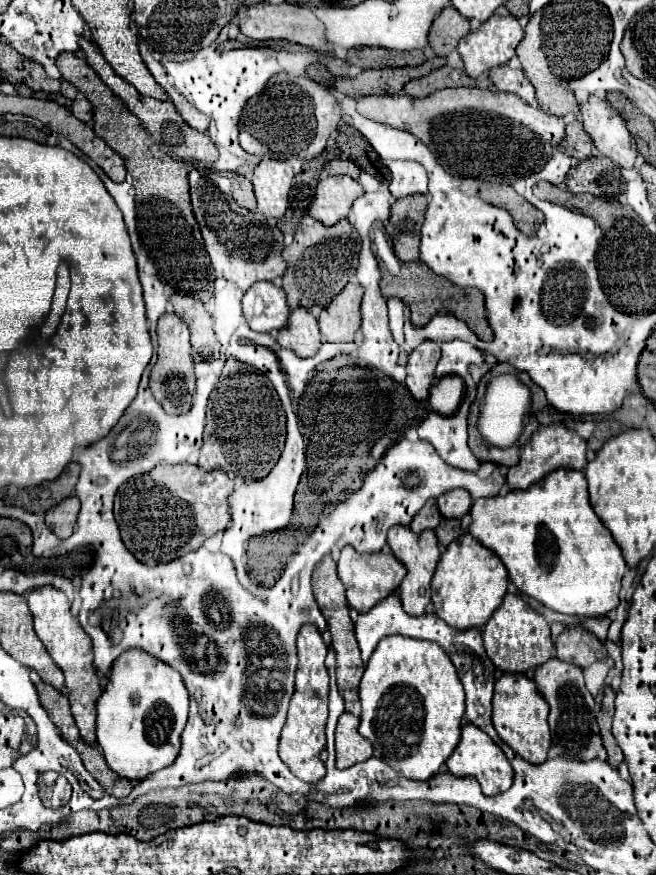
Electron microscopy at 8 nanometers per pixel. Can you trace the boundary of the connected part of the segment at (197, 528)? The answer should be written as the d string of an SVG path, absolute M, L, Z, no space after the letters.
M159 464L149 474L135 476L117 490L113 512L117 526L121 530L121 540L139 562L149 566L181 558L183 554L197 550L207 538L215 536L217 530L225 530L225 526L231 520L229 504L227 504L231 492L233 492L233 480L223 470L203 472L199 470L199 466L191 466L191 464L179 464L179 466Z

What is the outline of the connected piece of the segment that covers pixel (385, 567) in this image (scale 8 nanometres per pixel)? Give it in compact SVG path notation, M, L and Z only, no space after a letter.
M351 546L341 550L341 558L337 562L337 574L347 590L349 606L357 612L369 612L377 602L381 602L385 596L393 594L401 580L405 578L405 566L391 554L391 552L377 552L377 554L359 554Z

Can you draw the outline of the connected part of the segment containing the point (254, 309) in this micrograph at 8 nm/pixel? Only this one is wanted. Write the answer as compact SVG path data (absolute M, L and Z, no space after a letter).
M273 282L253 284L243 296L243 316L255 332L281 330L289 318L285 292Z

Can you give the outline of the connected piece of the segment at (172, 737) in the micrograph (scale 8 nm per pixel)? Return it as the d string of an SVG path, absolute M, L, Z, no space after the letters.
M141 650L125 652L113 666L109 682L97 700L97 744L103 750L103 756L121 778L143 780L145 776L167 768L175 762L181 748L181 732L187 722L189 712L189 694L177 670L151 658Z

